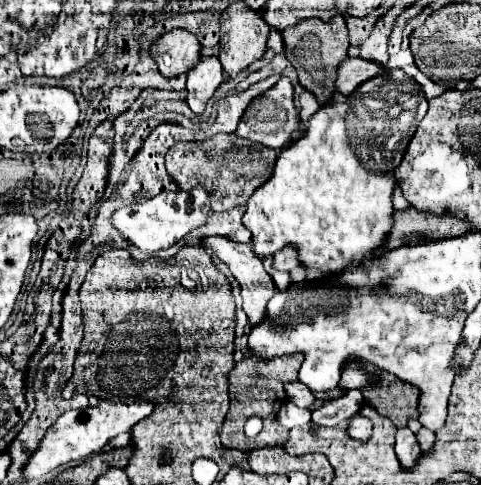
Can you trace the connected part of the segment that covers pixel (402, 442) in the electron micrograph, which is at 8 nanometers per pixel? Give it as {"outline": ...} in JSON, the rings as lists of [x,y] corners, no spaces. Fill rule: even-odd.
{"outline":[[[400,428],[396,432],[396,454],[404,468],[412,468],[416,458],[420,456],[420,444],[410,428]]]}

